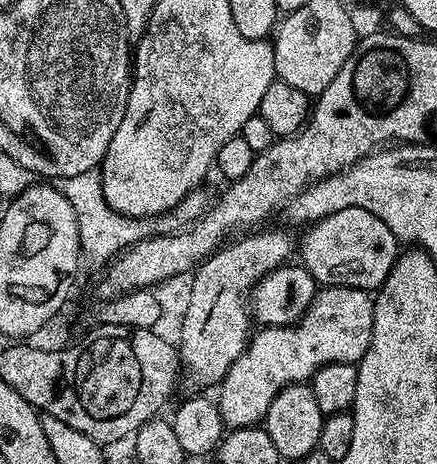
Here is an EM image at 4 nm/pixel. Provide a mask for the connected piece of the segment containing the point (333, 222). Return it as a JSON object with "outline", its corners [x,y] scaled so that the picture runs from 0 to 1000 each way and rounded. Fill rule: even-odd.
{"outline":[[[822,444],[746,463],[703,498],[682,537],[684,547],[691,545],[686,563],[737,619],[863,625],[886,601],[915,547],[915,519],[888,485]]]}

